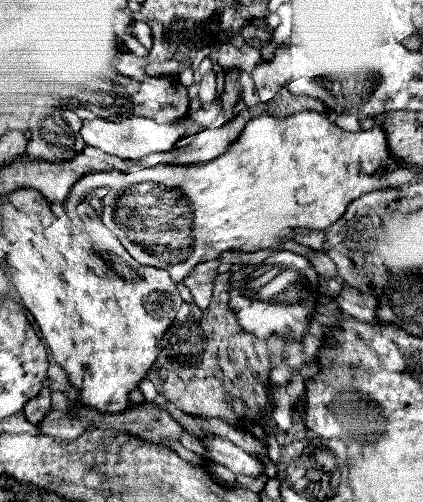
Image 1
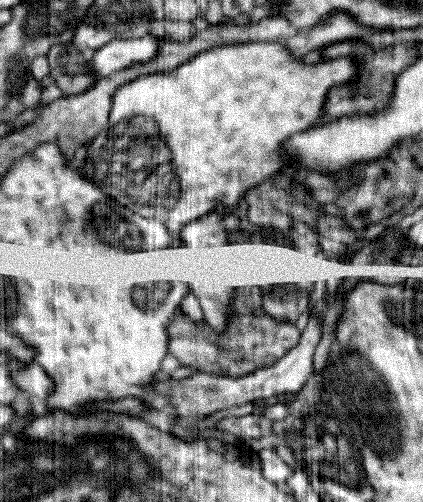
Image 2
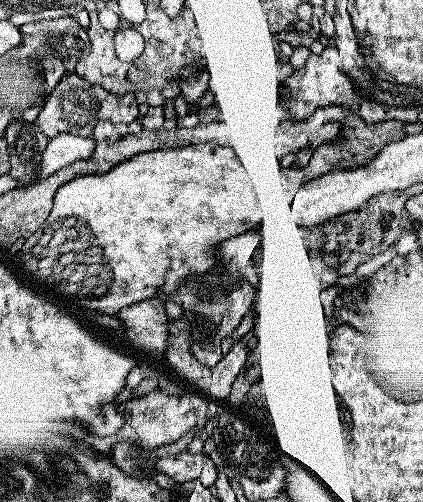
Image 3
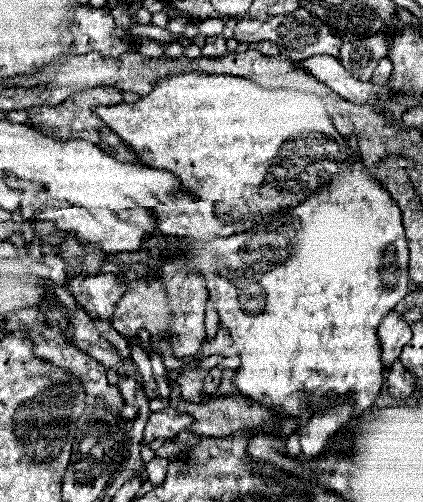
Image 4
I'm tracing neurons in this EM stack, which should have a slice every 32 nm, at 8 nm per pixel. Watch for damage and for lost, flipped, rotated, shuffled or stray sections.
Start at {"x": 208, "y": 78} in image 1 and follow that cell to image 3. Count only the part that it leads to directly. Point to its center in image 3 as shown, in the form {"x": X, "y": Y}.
{"x": 153, "y": 119}

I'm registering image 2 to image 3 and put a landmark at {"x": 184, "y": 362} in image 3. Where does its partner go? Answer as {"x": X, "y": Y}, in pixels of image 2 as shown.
{"x": 260, "y": 320}

